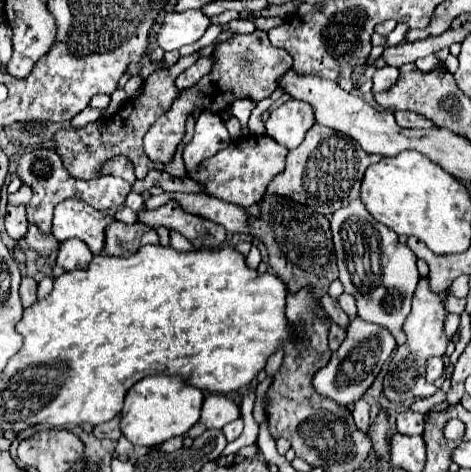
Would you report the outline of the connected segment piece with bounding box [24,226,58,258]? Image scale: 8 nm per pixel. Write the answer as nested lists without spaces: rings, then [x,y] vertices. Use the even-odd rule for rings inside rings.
[[[28,226],[28,234],[26,234],[24,240],[26,240],[28,246],[38,250],[44,258],[48,258],[50,252],[58,248],[58,242],[52,236],[46,236],[38,226]]]

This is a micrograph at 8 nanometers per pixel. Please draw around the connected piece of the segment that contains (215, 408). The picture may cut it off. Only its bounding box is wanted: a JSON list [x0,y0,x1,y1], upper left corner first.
[200,394,240,428]

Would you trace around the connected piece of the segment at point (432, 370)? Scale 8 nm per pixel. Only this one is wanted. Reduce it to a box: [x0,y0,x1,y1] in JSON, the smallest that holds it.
[426,358,444,382]

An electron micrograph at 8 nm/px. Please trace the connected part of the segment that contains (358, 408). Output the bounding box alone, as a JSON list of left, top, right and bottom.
[352,398,371,433]

